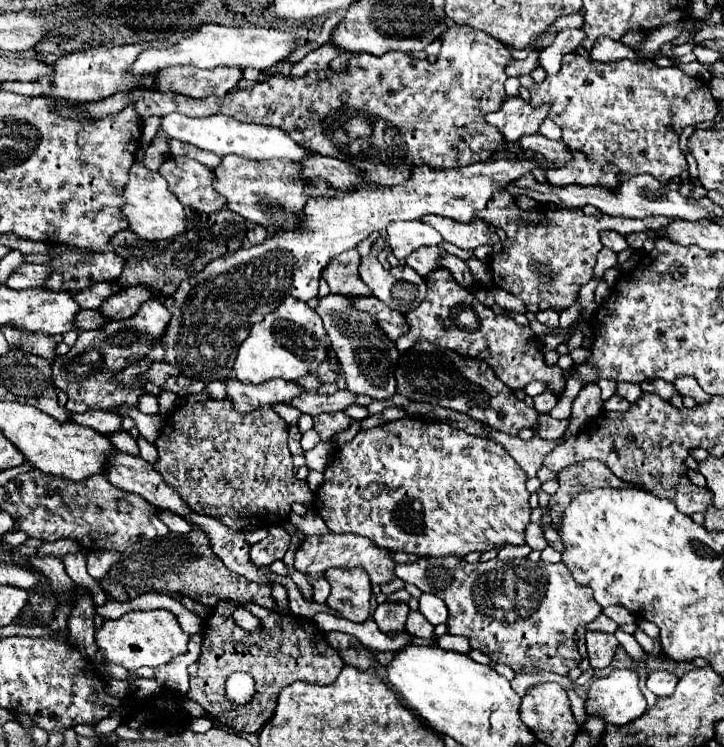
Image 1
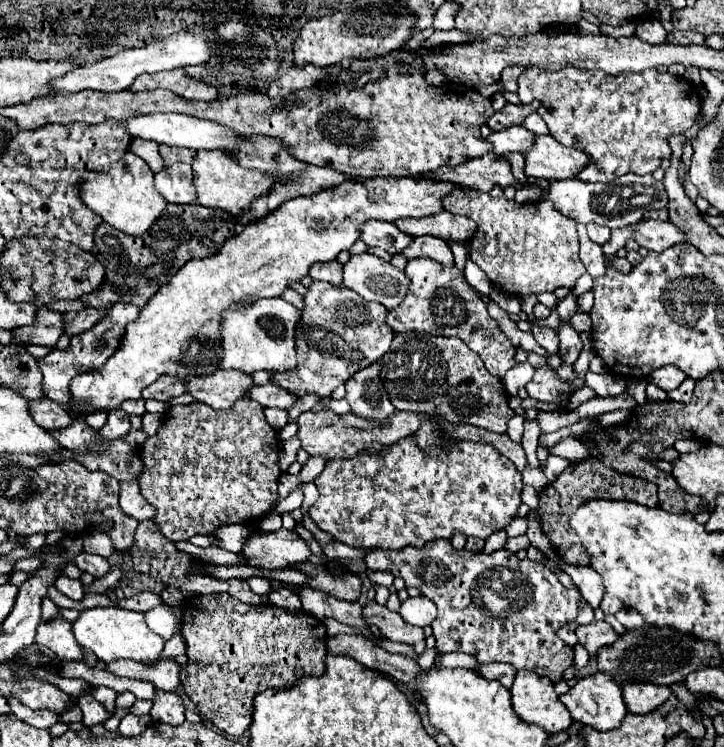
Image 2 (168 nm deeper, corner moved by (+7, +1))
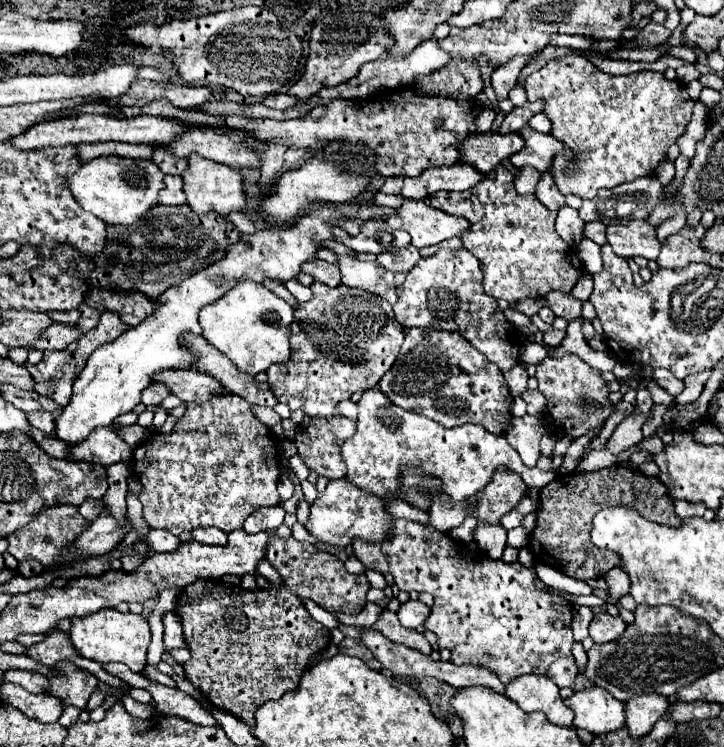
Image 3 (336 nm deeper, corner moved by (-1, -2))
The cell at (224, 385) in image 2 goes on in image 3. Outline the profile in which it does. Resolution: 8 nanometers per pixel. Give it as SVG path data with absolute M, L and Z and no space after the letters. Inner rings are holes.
M194 368L160 372L160 376L156 376L156 384L164 384L166 388L170 388L172 394L176 394L184 402L202 404L206 400L212 400L212 396L224 394L222 384L216 378L196 372Z

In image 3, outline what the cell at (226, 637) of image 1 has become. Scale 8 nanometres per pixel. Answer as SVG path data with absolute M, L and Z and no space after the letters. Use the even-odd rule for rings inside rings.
M290 536L290 540L272 540L272 544L268 544L266 560L280 574L282 584L270 584L262 590L244 590L234 584L200 578L178 594L174 608L174 612L180 616L184 640L192 654L190 660L182 664L184 676L210 700L210 704L234 714L250 728L254 726L254 712L258 706L262 706L266 700L280 700L286 692L294 690L300 676L308 670L310 658L330 644L330 632L308 614L302 600L310 598L325 609L323 604L330 606L332 603L333 588L340 588L340 610L348 604L358 604L362 610L366 604L366 592L370 588L366 576L346 572L344 562L338 556L322 552L308 542L298 542L294 536Z

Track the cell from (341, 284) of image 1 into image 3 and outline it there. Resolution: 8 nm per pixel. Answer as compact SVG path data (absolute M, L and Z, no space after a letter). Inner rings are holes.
M308 260L308 264L304 264L302 272L310 274L316 282L322 282L330 288L336 288L340 284L340 272L338 268L334 268L332 264L324 262L324 260Z

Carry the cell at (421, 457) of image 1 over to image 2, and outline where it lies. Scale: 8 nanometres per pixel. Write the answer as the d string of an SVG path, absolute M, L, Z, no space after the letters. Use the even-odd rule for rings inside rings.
M412 435L402 437L384 449L384 457L372 457L372 453L362 451L352 459L328 461L314 483L320 491L320 499L310 507L314 523L334 535L336 541L364 549L404 549L408 545L422 549L428 541L436 541L440 537L450 539L454 533L488 539L492 533L508 527L522 503L522 475L516 471L512 461L500 457L496 449L480 441L460 441L452 453L428 457L428 453L412 441Z

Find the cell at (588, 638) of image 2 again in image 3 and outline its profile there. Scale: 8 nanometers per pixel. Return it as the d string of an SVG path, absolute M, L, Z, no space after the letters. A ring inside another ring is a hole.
M606 612L596 614L590 624L590 636L596 644L612 642L612 640L620 638L624 634L624 630L626 630L626 622L620 616L610 616Z

